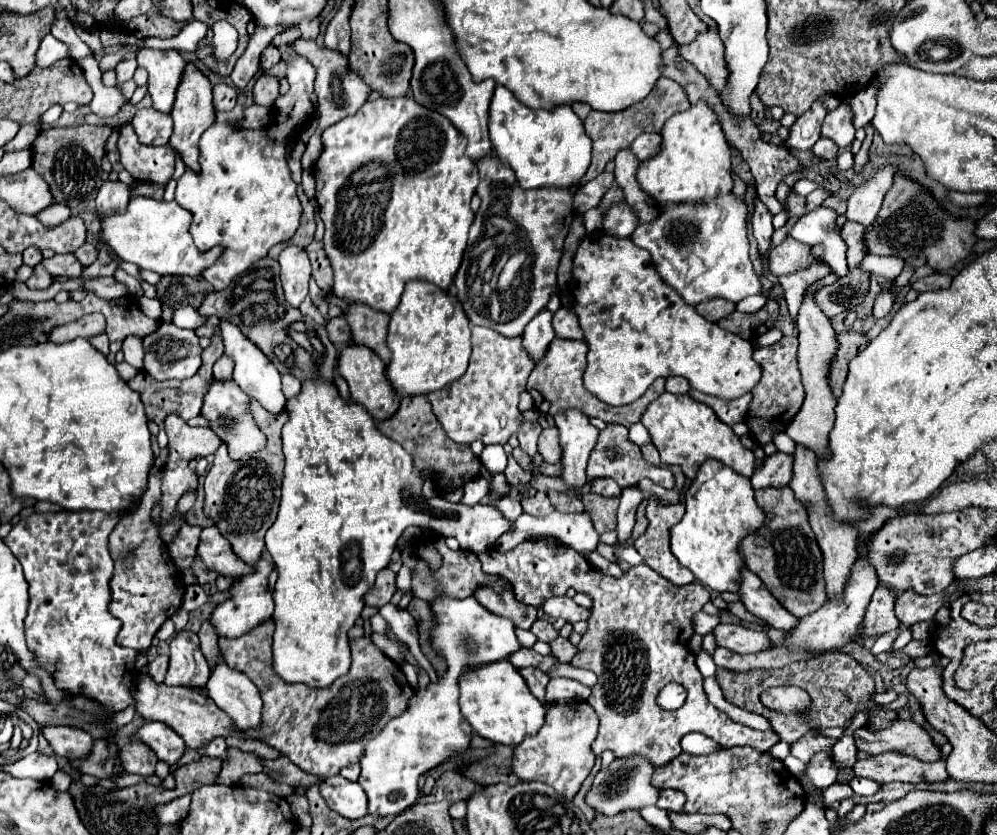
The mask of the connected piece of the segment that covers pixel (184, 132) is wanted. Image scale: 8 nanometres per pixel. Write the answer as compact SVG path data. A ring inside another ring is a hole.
M187 64L187 68L185 68L183 80L179 84L179 90L177 90L177 100L175 100L171 118L175 122L175 130L173 130L173 136L169 140L169 146L179 152L185 166L189 166L193 172L199 172L199 162L197 162L199 148L197 148L197 144L199 144L201 134L215 122L215 108L213 108L213 94L211 94L209 80L193 64Z

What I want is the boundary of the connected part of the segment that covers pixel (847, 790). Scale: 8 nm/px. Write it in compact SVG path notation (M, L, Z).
M833 784L825 790L825 804L833 804L833 802L845 800L845 798L855 798L855 802L861 802L861 796L853 794L849 784Z

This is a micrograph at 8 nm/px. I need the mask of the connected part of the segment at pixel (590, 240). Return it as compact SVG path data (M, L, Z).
M607 232L587 234L579 242L573 258L569 290L573 296L573 312L579 318L579 326L585 332L585 342L589 346L585 388L605 404L625 406L635 402L645 394L655 378L683 376L691 388L723 400L733 400L751 392L761 378L761 368L753 360L751 344L705 320L693 306L683 304L683 298L659 280L659 274L651 264L651 254L635 248L631 238L615 238Z

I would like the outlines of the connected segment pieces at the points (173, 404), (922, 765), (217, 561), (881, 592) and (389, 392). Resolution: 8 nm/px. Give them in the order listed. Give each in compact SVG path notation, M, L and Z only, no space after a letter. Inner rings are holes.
M215 336L213 344L209 348L203 350L203 366L199 368L199 372L187 380L165 380L165 382L157 382L155 378L151 378L145 370L141 370L135 378L129 380L129 386L141 394L141 402L145 406L145 414L147 414L147 420L153 420L155 424L163 424L163 420L169 416L169 414L177 414L181 416L183 420L189 420L189 418L195 418L199 416L201 412L201 404L203 404L203 396L213 380L213 364L217 358L223 356L223 340L219 336Z
M885 752L879 756L871 756L867 760L857 760L853 766L855 776L877 780L879 784L887 782L945 782L949 774L945 770L945 760L937 762L921 762L905 754Z
M215 526L203 528L197 552L209 570L215 570L223 576L245 576L253 572L253 566L243 564L243 560L235 556L231 544L227 544Z
M883 584L877 586L869 608L867 608L867 618L863 620L863 624L859 626L859 636L857 638L873 638L873 636L881 636L889 630L897 628L897 616L895 616L895 592Z
M343 346L341 360L339 360L339 372L345 376L345 380L349 384L351 398L355 402L363 404L375 420L391 418L397 412L401 396L393 390L391 382L385 376L385 364L373 350L365 348L365 346Z

